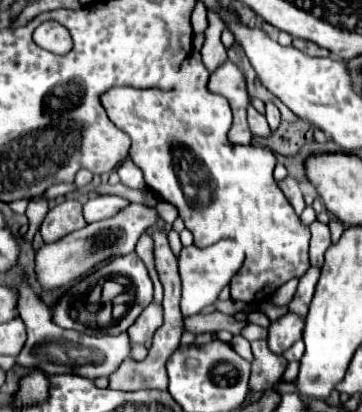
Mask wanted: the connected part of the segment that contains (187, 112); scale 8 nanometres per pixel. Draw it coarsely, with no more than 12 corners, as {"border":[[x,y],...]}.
{"border":[[190,55],[174,89],[112,87],[146,185],[196,247],[248,247],[232,299],[308,271],[310,231],[270,149]]}

